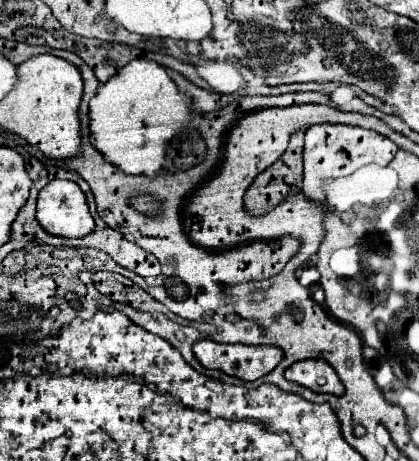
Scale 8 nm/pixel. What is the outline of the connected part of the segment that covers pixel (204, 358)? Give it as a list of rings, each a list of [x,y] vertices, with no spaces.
[[[211,339],[197,341],[193,355],[205,369],[217,369],[243,381],[257,381],[283,359],[283,351],[273,345],[225,345]]]

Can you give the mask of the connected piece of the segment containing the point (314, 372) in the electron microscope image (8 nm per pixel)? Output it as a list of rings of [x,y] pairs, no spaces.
[[[307,359],[307,361],[299,361],[295,365],[291,365],[285,371],[285,379],[293,381],[301,387],[307,387],[315,393],[331,393],[331,395],[343,395],[343,383],[337,377],[337,373],[333,371],[333,367],[329,367],[329,363],[321,361],[321,359]]]

